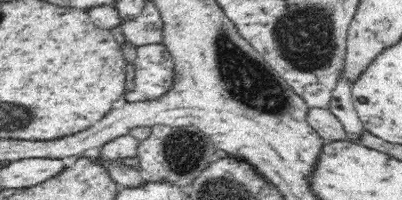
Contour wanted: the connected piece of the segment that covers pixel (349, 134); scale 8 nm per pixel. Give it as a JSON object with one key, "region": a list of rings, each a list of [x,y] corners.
{"region":[[[342,74],[336,80],[329,109],[343,125],[345,140],[359,143],[365,129],[353,103],[352,85]]]}

